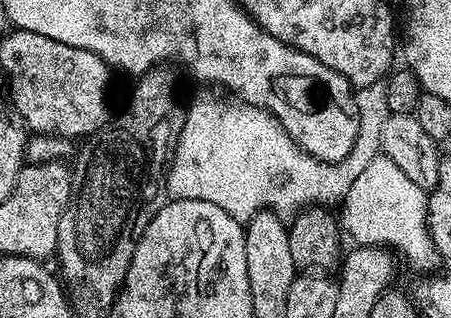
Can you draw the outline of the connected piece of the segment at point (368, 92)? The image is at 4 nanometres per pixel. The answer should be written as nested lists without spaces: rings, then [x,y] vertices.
[[[385,81],[361,87],[356,97],[360,115],[358,141],[350,149],[348,156],[339,162],[321,162],[320,159],[314,158],[298,145],[298,141],[274,119],[272,114],[260,106],[253,106],[241,100],[225,102],[222,98],[196,99],[191,106],[188,106],[186,123],[176,136],[178,147],[174,150],[174,163],[170,166],[171,195],[174,198],[208,200],[208,204],[224,208],[228,216],[243,224],[249,222],[250,218],[261,210],[271,210],[273,214],[283,216],[294,216],[315,204],[341,203],[349,188],[355,183],[356,176],[380,154],[382,148],[380,132],[384,132],[384,120],[391,114]]]

